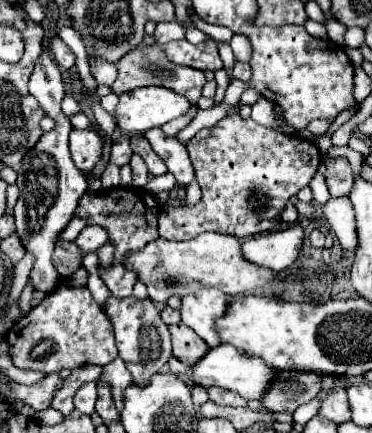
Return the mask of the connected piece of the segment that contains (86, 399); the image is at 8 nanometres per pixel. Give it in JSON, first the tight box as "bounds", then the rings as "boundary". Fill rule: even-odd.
{"bounds":[74,383,96,415],"boundary":[[[84,383],[84,387],[80,387],[80,391],[76,391],[74,395],[74,407],[80,413],[90,415],[94,411],[94,403],[96,403],[96,383]]]}

